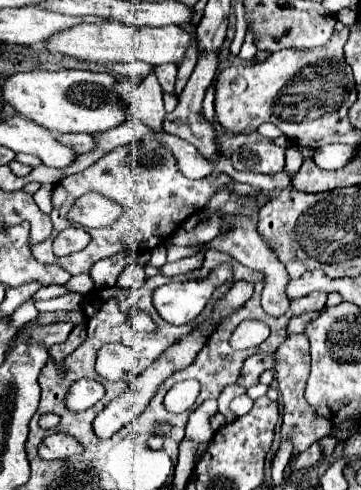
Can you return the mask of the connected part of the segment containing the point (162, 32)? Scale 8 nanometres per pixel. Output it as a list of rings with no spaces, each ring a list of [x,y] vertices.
[[[97,22],[97,24],[81,24],[71,26],[67,30],[61,30],[59,34],[53,34],[47,38],[45,48],[49,52],[57,52],[63,56],[71,56],[77,60],[87,62],[133,62],[143,60],[153,66],[159,64],[181,64],[183,54],[191,42],[191,34],[181,30],[179,26],[123,26],[119,22]]]

